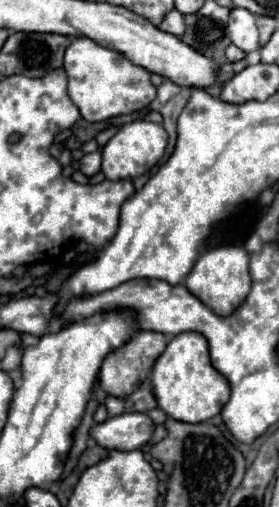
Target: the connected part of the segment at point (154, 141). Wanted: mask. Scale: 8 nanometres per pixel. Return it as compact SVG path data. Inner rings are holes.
M135 120L131 124L125 124L103 148L103 174L109 180L127 180L127 178L137 178L151 170L161 156L165 154L167 146L167 132L161 124L155 122L145 122L145 120Z

